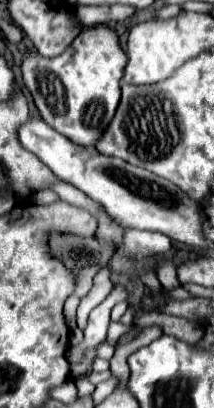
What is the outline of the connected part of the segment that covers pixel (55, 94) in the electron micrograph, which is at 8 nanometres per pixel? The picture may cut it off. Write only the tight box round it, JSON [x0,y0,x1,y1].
[20,26,126,146]

